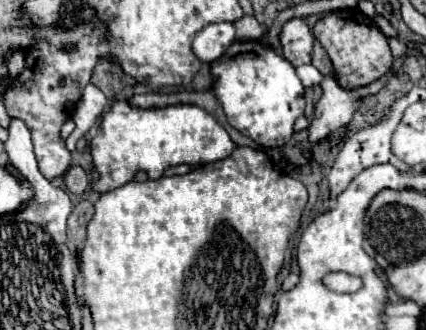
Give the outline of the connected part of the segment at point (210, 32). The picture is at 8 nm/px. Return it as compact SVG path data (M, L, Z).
M229 21L211 23L195 35L193 51L203 63L217 61L235 43L235 27Z

